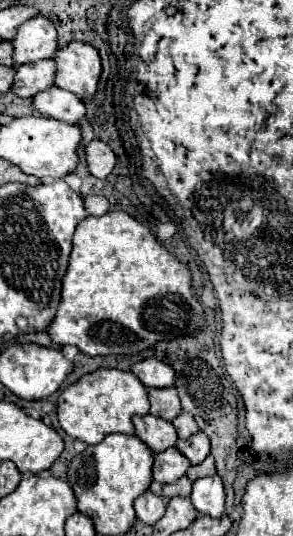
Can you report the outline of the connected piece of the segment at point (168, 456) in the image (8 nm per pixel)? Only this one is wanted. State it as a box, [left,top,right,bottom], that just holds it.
[153,447,191,483]

